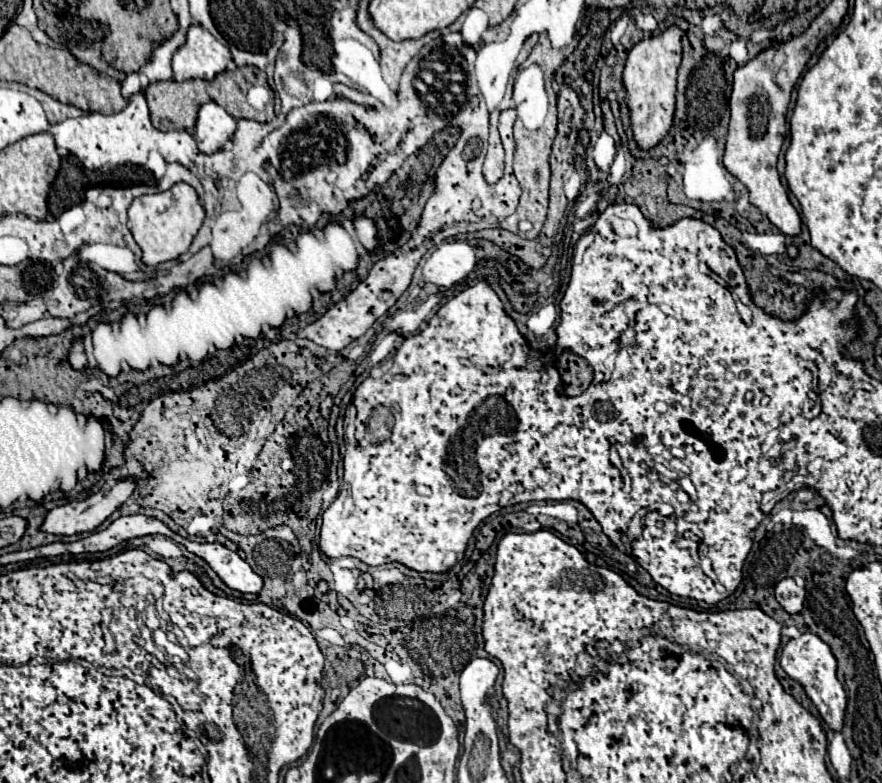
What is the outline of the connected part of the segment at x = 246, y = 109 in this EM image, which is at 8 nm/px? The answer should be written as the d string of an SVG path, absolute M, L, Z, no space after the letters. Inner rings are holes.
M253 66L239 68L239 80L237 80L237 74L235 74L235 82L233 82L233 76L229 76L225 72L223 76L217 76L217 80L213 80L213 82L205 82L205 80L175 82L175 80L169 80L169 82L151 84L151 86L145 88L145 96L147 96L147 102L149 102L149 110L151 110L151 122L159 130L191 130L197 122L197 110L205 102L217 102L233 118L249 118L249 120L257 120L257 122L271 122L273 116L275 116L273 114L273 98L271 98L271 104L267 104L261 112L247 104L247 92L253 84L261 84L261 86L269 88L267 76Z

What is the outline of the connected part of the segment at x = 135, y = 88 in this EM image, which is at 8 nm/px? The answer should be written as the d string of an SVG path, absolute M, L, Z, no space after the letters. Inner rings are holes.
M129 74L121 82L121 94L123 94L123 98L129 98L129 96L133 96L137 92L139 92L139 74Z

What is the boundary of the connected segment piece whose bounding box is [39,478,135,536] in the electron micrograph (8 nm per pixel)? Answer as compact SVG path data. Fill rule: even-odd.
M119 480L107 492L97 492L83 502L69 502L65 506L53 508L47 512L41 532L57 534L57 536L73 536L83 532L93 532L99 524L103 524L135 490L135 482Z

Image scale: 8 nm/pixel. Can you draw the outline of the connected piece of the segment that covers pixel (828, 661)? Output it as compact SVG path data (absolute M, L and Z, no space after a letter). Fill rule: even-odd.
M811 632L801 634L799 638L791 640L781 654L781 668L789 678L799 682L805 690L805 694L811 698L811 702L817 706L823 722L831 730L843 728L843 714L845 714L845 690L841 684L837 684L837 661L831 649L818 636Z

